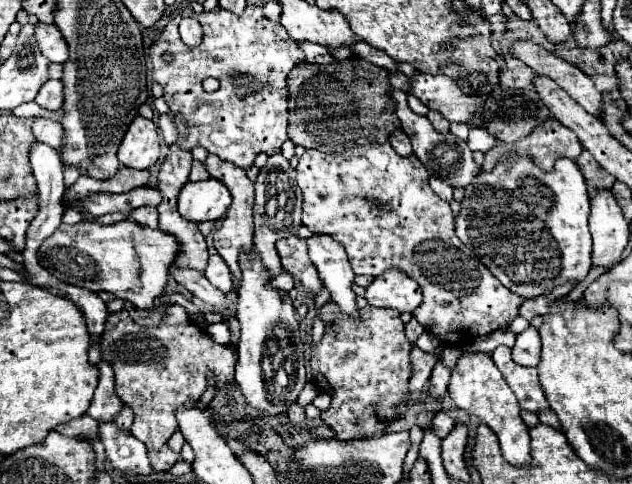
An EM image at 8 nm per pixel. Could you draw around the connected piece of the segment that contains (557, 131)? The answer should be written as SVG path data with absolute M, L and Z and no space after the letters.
M546 120L532 132L532 136L516 144L502 144L488 150L484 154L486 158L484 158L482 170L492 170L498 160L502 160L504 156L512 152L528 156L542 170L552 170L558 158L576 160L582 152L582 144L576 138L576 134L568 130L566 126L562 126L558 120Z

